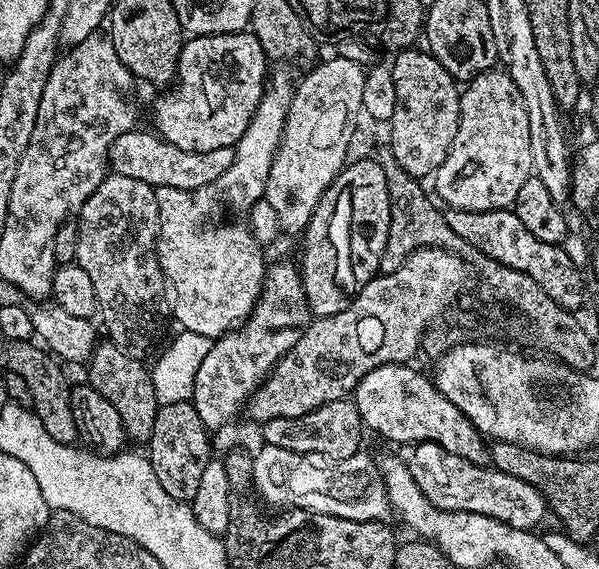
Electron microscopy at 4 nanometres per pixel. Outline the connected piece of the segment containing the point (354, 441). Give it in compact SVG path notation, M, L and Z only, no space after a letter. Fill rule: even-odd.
M351 399L335 400L310 414L302 414L298 418L274 418L262 426L264 444L282 446L282 450L295 452L317 452L338 460L345 460L357 455L360 448L360 411Z

